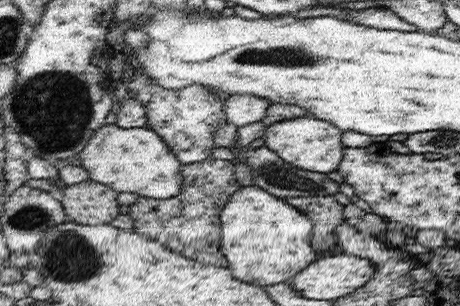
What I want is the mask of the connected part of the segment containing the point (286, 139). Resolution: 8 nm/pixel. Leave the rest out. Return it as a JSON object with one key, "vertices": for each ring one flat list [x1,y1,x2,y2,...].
{"vertices":[[294,118,294,120,282,120,265,130,265,145,270,147,282,160,288,164,303,168,304,170,316,171,328,174,337,170,343,159,342,132,328,122,322,122,318,118]]}

